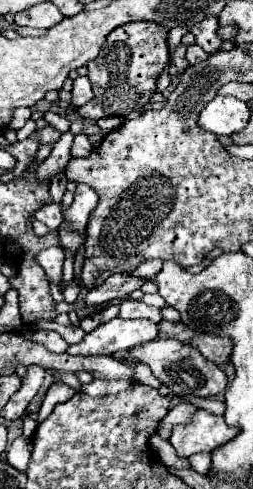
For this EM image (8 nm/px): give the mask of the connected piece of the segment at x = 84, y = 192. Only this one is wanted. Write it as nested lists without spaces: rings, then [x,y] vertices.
[[[78,185],[76,191],[74,191],[74,201],[72,201],[72,205],[66,207],[66,209],[62,207],[64,221],[62,221],[60,229],[84,233],[86,223],[88,223],[88,217],[90,217],[90,213],[94,211],[96,203],[98,203],[98,193],[96,193],[92,187]]]

